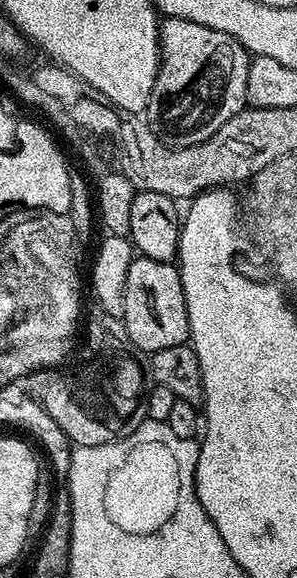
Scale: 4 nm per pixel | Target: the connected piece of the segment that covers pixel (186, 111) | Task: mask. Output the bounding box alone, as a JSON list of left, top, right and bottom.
[145,16,252,148]

